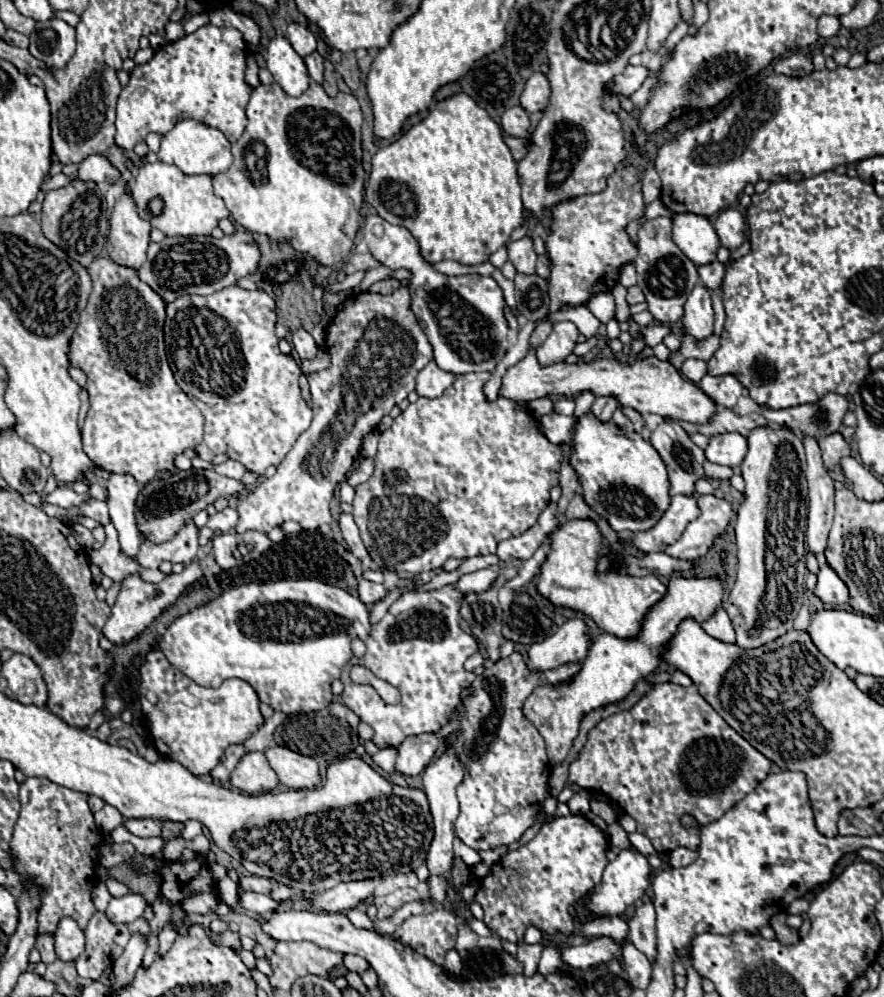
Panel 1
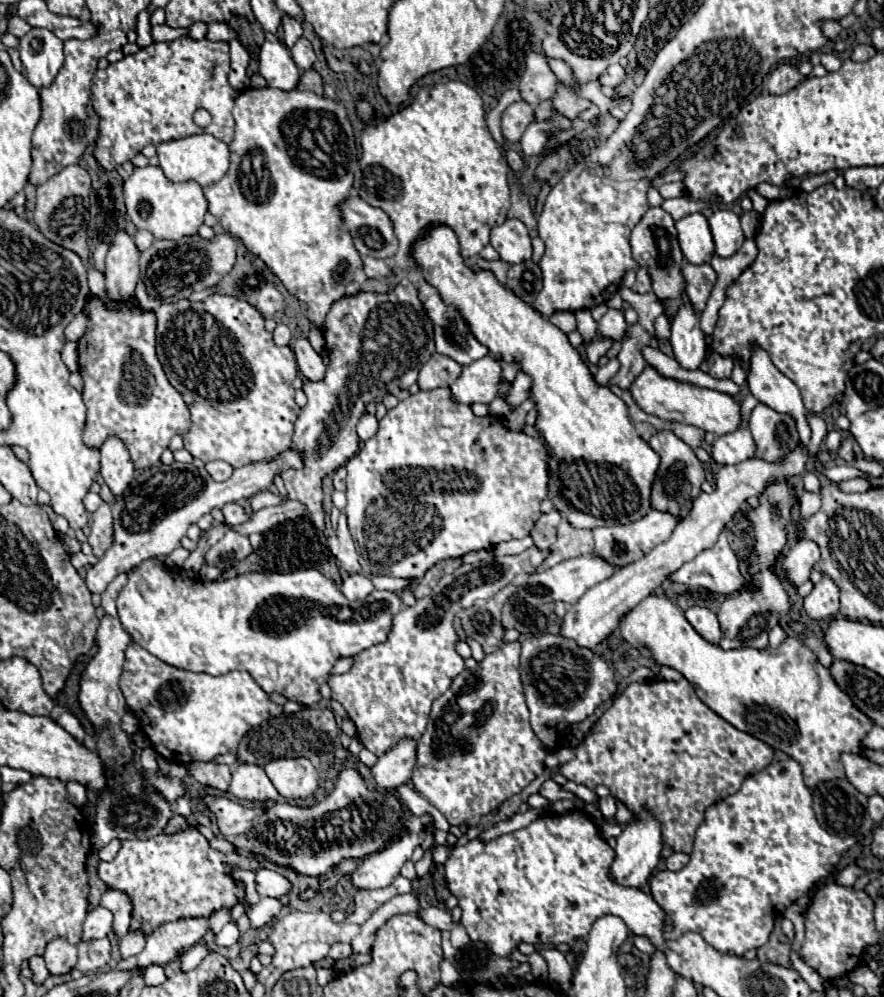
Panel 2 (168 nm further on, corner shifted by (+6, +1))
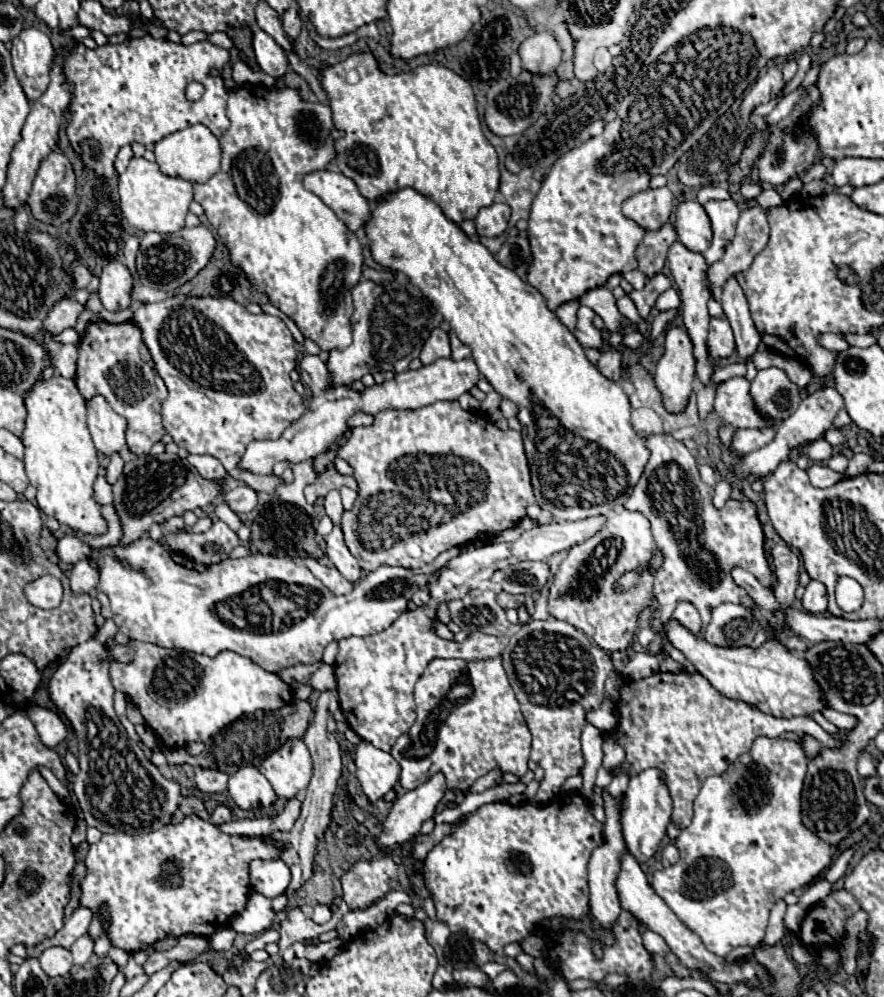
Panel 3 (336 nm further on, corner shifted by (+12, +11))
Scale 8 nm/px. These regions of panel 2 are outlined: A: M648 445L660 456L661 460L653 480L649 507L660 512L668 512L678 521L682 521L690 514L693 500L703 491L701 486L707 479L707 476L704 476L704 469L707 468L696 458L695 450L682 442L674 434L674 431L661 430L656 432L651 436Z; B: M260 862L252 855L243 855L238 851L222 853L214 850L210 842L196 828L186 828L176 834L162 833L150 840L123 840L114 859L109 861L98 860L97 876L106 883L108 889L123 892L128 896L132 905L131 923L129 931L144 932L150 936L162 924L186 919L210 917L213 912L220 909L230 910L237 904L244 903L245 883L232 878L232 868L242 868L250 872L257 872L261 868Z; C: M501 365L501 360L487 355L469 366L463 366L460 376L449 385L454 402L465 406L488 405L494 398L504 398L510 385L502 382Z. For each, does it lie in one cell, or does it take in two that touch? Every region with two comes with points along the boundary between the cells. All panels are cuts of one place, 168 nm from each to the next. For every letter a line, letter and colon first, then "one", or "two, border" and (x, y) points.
A: one
B: one
C: one

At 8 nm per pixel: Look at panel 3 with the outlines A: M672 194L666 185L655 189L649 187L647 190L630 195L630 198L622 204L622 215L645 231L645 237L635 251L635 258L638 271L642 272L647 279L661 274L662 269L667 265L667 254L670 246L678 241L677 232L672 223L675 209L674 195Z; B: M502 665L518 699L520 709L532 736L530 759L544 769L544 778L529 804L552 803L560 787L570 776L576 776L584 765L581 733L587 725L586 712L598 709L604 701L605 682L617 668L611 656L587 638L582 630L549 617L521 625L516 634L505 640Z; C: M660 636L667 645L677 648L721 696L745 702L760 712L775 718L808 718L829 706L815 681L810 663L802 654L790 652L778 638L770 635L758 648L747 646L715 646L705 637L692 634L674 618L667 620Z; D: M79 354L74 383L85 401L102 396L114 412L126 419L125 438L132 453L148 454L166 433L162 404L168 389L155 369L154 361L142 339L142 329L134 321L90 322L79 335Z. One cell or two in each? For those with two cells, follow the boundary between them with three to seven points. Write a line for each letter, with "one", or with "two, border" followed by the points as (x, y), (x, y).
A: two, border (671, 222), (667, 222), (662, 227), (645, 233)
B: one
C: one
D: one

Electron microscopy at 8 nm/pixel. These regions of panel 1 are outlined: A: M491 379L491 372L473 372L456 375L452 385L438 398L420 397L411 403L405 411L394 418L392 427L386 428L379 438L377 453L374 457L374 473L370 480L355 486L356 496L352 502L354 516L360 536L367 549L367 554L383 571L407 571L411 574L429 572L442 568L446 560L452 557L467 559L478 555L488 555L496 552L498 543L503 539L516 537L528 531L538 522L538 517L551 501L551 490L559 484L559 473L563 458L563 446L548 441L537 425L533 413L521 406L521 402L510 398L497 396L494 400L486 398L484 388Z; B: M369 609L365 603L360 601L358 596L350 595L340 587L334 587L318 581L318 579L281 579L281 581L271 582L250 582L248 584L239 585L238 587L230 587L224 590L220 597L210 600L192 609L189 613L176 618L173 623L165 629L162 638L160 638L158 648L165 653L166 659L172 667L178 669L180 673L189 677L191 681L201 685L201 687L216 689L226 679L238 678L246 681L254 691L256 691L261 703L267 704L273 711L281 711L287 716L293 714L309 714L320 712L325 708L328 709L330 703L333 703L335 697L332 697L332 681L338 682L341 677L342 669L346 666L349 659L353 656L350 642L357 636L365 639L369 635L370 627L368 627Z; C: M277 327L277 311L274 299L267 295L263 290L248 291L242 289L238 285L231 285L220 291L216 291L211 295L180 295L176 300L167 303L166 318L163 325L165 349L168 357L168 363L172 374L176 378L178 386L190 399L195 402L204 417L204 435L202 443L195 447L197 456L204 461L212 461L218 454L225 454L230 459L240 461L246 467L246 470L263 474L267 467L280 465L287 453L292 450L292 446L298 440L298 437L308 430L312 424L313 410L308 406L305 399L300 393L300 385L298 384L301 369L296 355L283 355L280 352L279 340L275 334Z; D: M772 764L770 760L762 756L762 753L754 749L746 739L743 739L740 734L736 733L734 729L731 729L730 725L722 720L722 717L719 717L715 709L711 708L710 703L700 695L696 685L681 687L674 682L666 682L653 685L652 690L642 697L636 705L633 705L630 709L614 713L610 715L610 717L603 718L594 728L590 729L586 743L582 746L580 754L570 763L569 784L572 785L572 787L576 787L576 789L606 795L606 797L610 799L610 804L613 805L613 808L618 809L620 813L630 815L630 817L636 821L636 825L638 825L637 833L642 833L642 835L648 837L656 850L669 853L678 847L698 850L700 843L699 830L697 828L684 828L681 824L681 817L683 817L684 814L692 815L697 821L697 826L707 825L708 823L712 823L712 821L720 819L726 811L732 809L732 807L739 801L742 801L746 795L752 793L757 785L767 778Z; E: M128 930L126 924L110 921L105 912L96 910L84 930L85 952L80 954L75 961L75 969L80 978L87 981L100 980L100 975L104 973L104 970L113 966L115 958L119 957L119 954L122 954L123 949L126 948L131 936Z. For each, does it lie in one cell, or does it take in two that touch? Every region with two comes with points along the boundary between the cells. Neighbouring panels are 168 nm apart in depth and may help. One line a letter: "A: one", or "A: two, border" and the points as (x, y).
A: one
B: one
C: one
D: one
E: one

